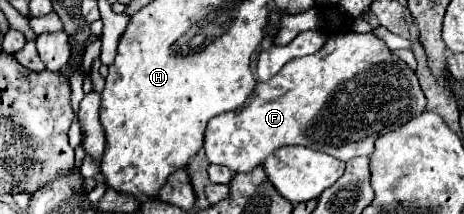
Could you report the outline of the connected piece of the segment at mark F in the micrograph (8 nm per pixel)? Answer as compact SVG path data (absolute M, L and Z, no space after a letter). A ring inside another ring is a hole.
M353 32L331 34L319 52L315 52L311 56L293 58L279 70L279 74L271 82L259 82L255 94L251 94L251 98L245 102L245 106L241 110L233 110L233 112L219 114L219 116L211 118L211 122L207 124L207 130L205 130L205 152L207 152L207 158L211 164L227 166L233 172L251 172L255 166L259 166L263 162L263 158L267 158L267 154L271 154L271 150L277 150L279 146L295 146L295 144L327 152L331 156L347 162L355 156L369 156L373 150L375 138L379 138L379 134L385 134L389 130L395 130L399 124L409 122L411 118L415 118L417 114L421 114L425 110L425 104L427 104L427 100L425 100L425 94L421 92L421 86L415 78L415 72L399 56L393 56L393 52L387 48L387 44L381 38L377 38L373 32L367 32L367 34L353 34Z

